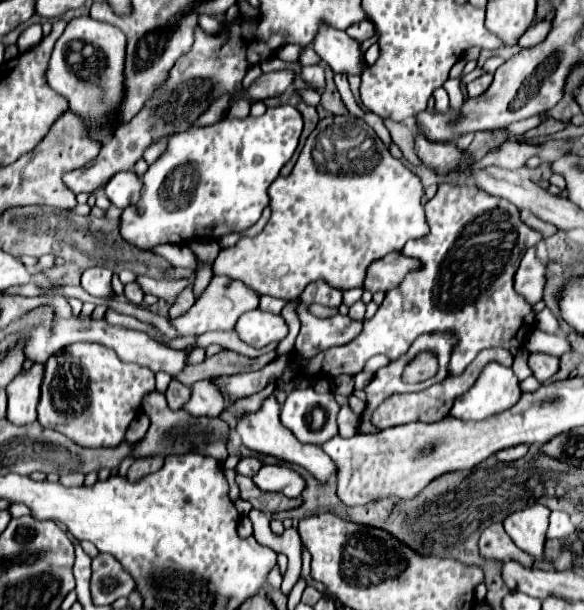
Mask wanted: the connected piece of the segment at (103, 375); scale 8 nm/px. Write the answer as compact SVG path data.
M77 343L63 349L63 357L45 363L37 419L83 447L111 447L125 439L131 421L141 411L143 397L155 391L155 373L137 363L123 363L101 343Z

